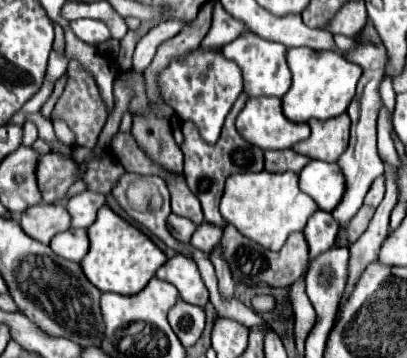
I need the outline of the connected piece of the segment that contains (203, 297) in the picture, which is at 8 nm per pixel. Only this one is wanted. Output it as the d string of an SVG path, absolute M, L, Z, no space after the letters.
M176 254L164 266L158 268L156 276L160 280L174 284L178 288L182 300L202 306L202 308L208 304L208 288L204 286L200 270L192 258Z

